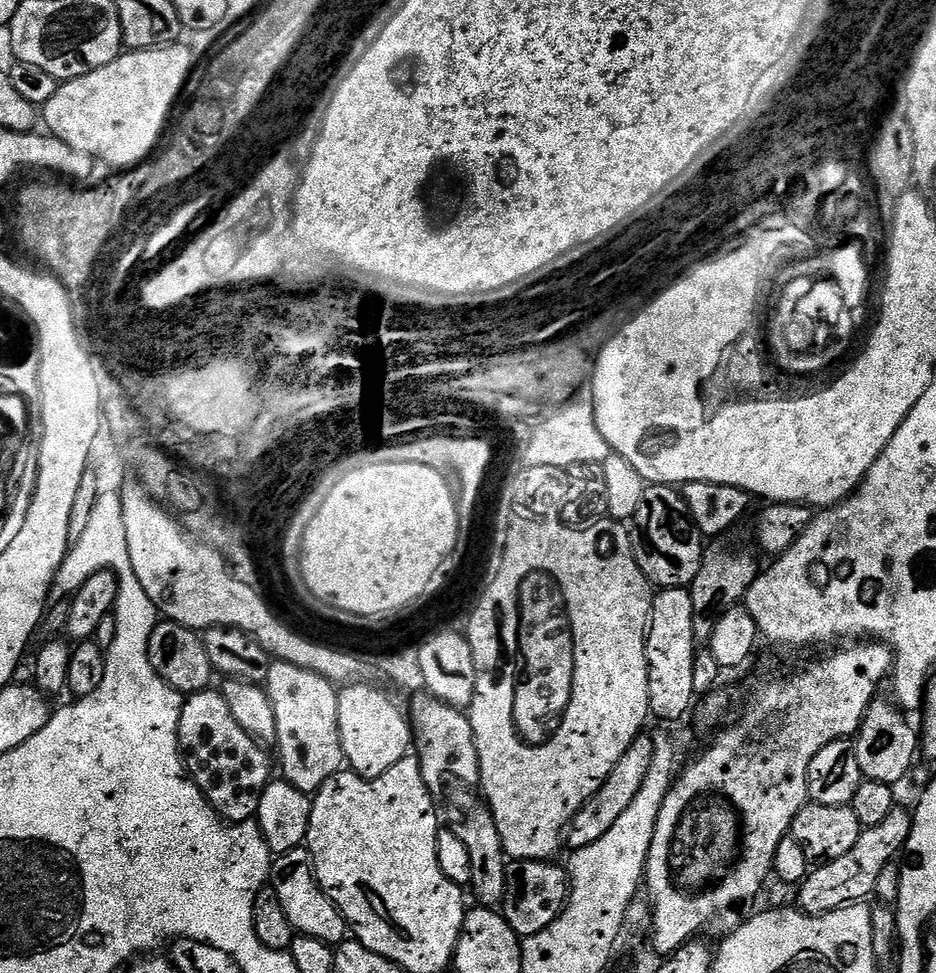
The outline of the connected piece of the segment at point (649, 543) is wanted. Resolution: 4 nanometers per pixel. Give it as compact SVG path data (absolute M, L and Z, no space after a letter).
M667 484L645 487L642 503L630 521L632 549L638 566L657 589L688 588L704 561L705 537L696 529L683 495Z

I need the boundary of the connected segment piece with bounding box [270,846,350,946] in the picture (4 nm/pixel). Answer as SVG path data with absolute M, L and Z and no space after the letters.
M301 846L286 854L276 856L272 861L270 887L278 894L278 902L282 902L282 910L286 910L286 918L290 918L293 933L310 938L318 938L322 942L339 946L349 935L348 923L336 909L334 902L322 889L316 880L316 872L312 869L312 855L307 847Z

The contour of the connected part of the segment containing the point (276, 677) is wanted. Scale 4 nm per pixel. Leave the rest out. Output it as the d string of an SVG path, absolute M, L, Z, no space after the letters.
M276 660L268 666L266 691L274 706L274 722L278 722L275 747L280 748L279 771L281 768L283 779L298 790L315 794L346 764L338 726L340 694L337 685L302 666Z

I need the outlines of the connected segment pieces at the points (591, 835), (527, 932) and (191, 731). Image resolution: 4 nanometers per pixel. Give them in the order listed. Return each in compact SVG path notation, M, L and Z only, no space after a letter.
M648 734L636 736L634 742L630 742L630 750L626 750L622 758L618 758L618 766L610 770L606 782L580 807L578 814L574 814L574 818L569 822L566 829L566 844L567 847L569 844L569 849L575 850L598 842L598 838L602 838L602 834L606 834L606 830L610 830L610 826L618 822L618 817L628 809L630 802L634 802L634 797L638 794L647 771L650 770L652 759L654 759L652 736Z
M512 860L506 863L506 880L502 915L504 921L525 938L545 930L558 918L558 914L568 902L570 881L568 873L556 862L543 860Z
M212 691L194 692L185 699L180 715L179 751L188 775L216 815L229 824L241 824L255 817L260 796L273 779L274 764L268 761L264 753L267 751L234 722L223 695Z

